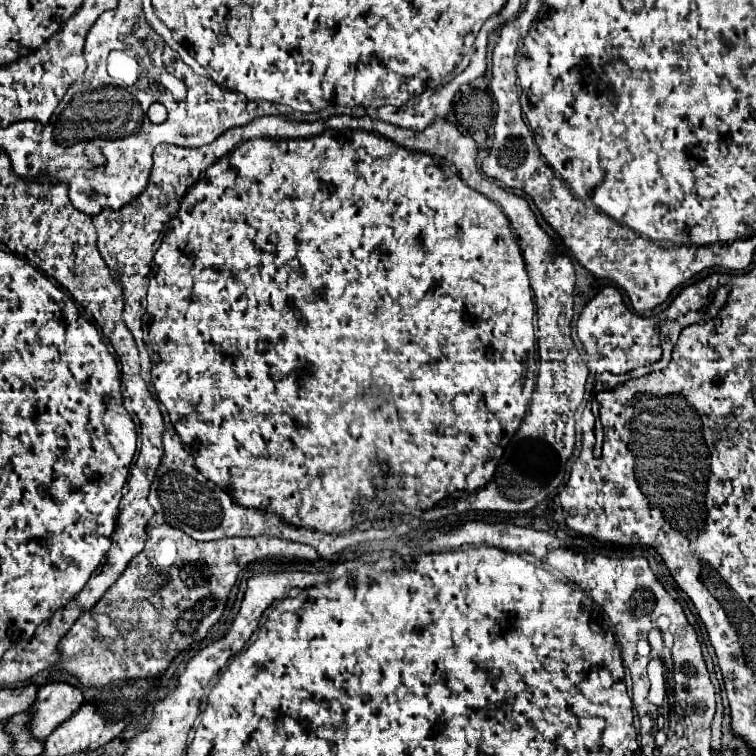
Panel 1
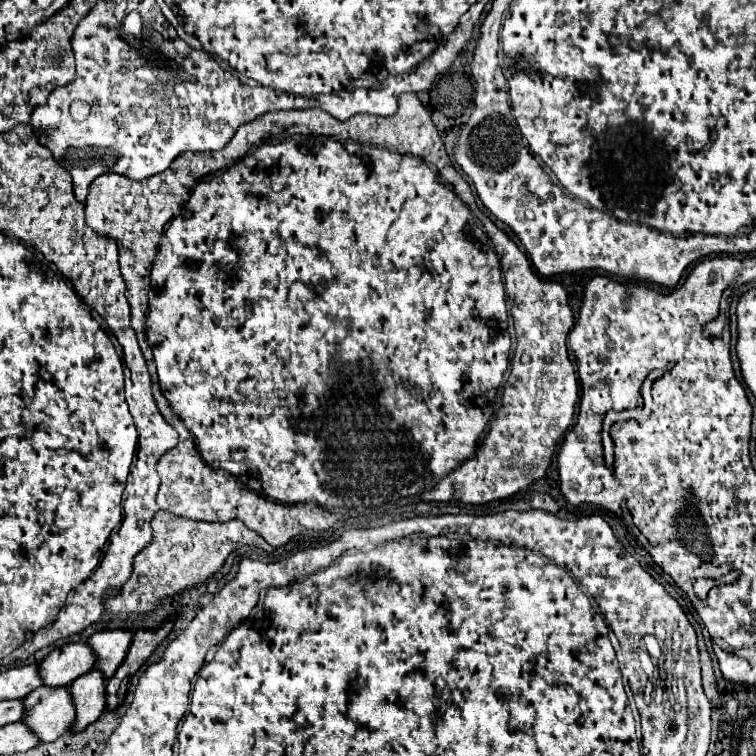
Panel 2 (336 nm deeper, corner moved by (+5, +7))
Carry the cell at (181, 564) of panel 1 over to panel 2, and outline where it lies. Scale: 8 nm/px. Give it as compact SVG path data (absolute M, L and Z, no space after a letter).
M159 510L151 520L151 528L153 528L153 540L135 556L131 578L119 590L115 590L117 594L109 594L103 600L105 612L109 616L117 616L125 620L133 614L145 616L155 612L161 606L163 598L177 596L213 578L223 568L227 556L239 546L251 544L265 552L275 550L257 532L251 532L241 520L231 520L223 524L193 522Z

